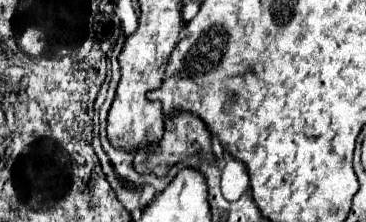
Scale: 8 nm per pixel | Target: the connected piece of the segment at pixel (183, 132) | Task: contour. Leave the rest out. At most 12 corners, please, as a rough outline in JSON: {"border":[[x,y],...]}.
{"border":[[190,112],[164,118],[154,148],[134,150],[140,174],[168,166],[200,150],[212,158],[208,126]]}

